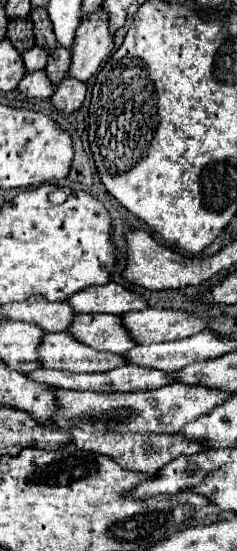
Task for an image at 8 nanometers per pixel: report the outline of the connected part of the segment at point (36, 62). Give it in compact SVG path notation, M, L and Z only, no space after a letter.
M33 46L33 50L25 52L23 54L23 66L25 66L25 72L37 72L37 70L43 70L47 64L47 52L39 46Z

